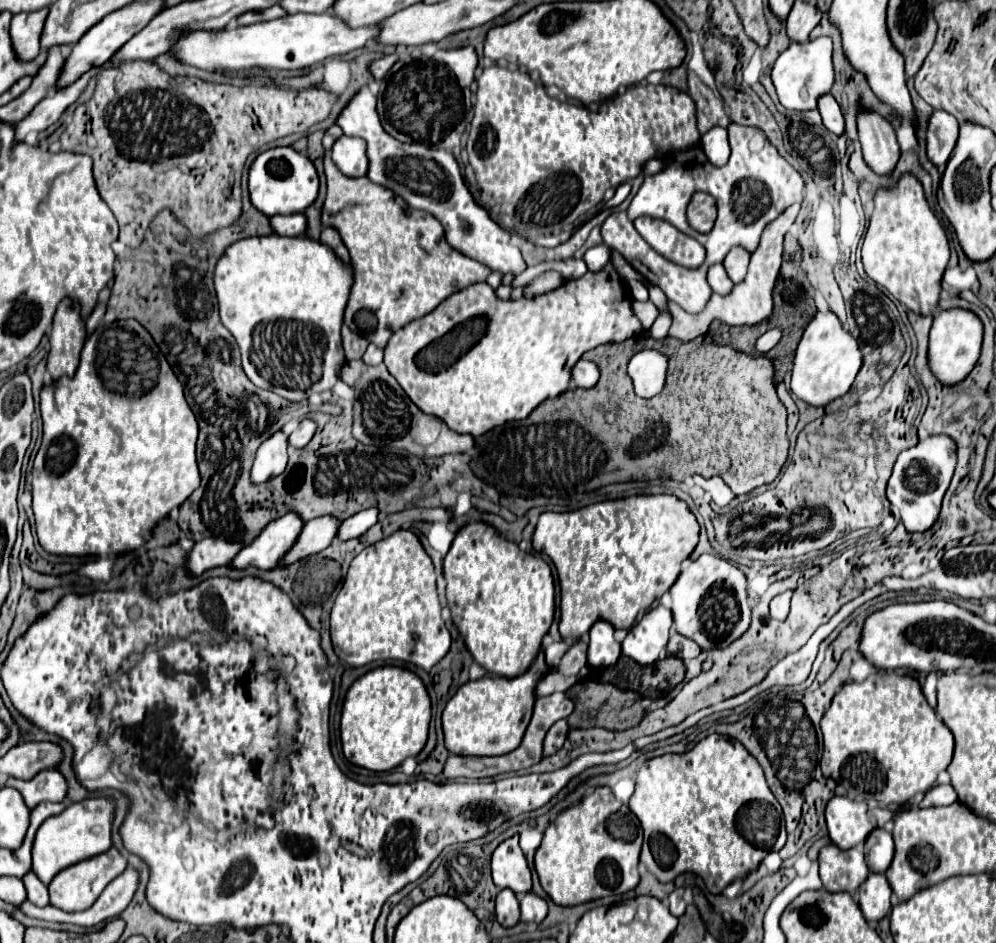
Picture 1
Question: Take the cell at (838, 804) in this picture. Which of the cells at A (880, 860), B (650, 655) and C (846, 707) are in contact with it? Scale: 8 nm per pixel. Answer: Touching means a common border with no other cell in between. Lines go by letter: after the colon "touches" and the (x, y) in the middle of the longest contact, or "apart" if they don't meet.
A: touches (868, 835)
B: apart
C: touches (856, 800)

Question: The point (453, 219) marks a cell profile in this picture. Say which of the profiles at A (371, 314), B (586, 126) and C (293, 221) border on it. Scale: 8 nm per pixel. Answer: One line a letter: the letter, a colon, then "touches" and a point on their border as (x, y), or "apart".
A: touches (413, 208)
B: touches (507, 230)
C: apart

